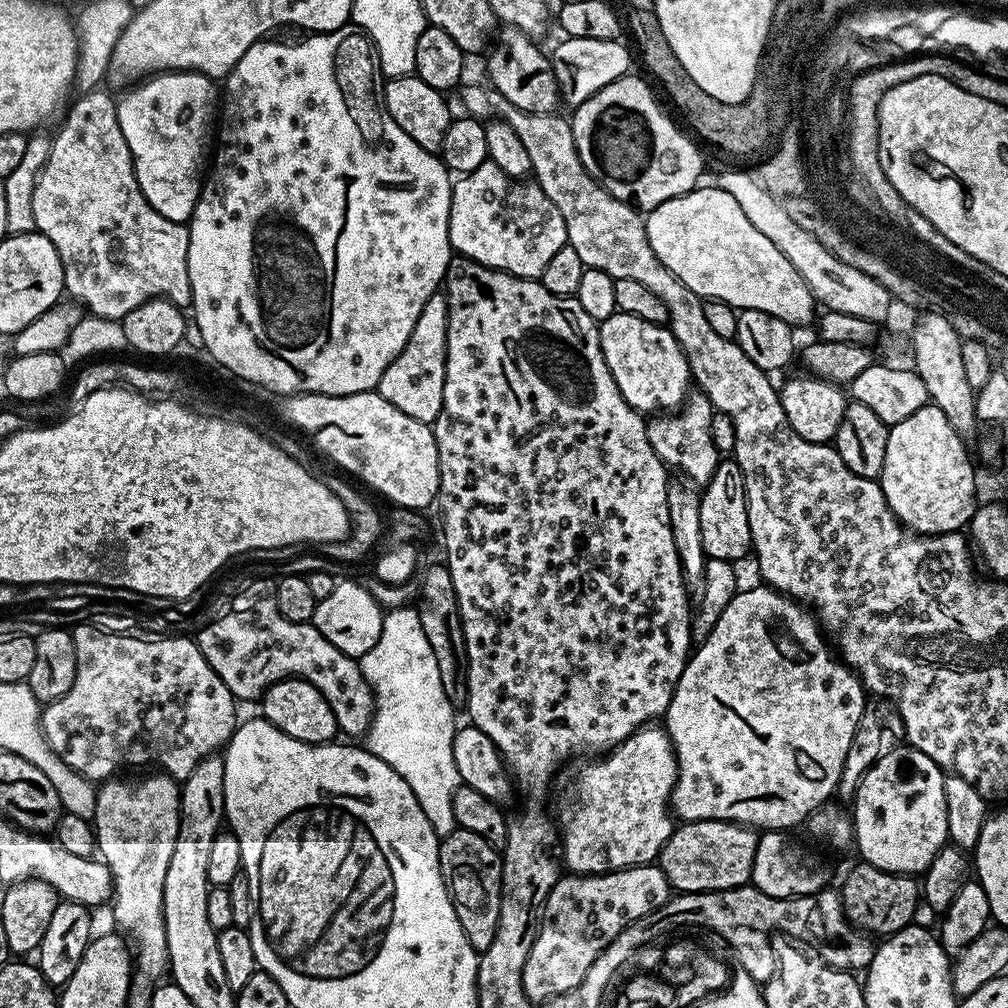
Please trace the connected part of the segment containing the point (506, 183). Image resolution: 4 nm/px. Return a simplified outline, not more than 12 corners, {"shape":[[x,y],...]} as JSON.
{"shape":[[490,159],[452,185],[453,253],[537,279],[568,242],[539,184]]}

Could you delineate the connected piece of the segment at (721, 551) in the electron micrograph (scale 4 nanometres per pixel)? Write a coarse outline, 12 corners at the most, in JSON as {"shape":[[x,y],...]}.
{"shape":[[721,459],[700,493],[709,560],[752,552],[744,475]]}

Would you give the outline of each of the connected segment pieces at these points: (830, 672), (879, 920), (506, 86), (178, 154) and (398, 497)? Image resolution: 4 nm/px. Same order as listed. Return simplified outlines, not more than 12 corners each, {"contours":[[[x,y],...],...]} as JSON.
{"contours":[[[737,591],[662,717],[684,822],[792,830],[866,689],[815,615]],[[857,868],[839,889],[853,926],[876,938],[912,923],[912,874]],[[501,27],[489,78],[506,102],[555,113],[552,61],[522,30]],[[161,72],[116,100],[138,186],[187,225],[217,81]],[[379,391],[302,392],[289,422],[393,505],[437,499],[435,434]]]}

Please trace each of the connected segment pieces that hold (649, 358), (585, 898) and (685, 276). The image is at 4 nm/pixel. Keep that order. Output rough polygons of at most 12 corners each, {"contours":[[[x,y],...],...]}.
{"contours":[[[619,310],[602,354],[641,414],[679,409],[692,371],[671,328]],[[655,863],[564,874],[522,970],[566,994],[670,898]],[[726,190],[647,213],[650,250],[704,300],[793,326],[818,301]]]}

